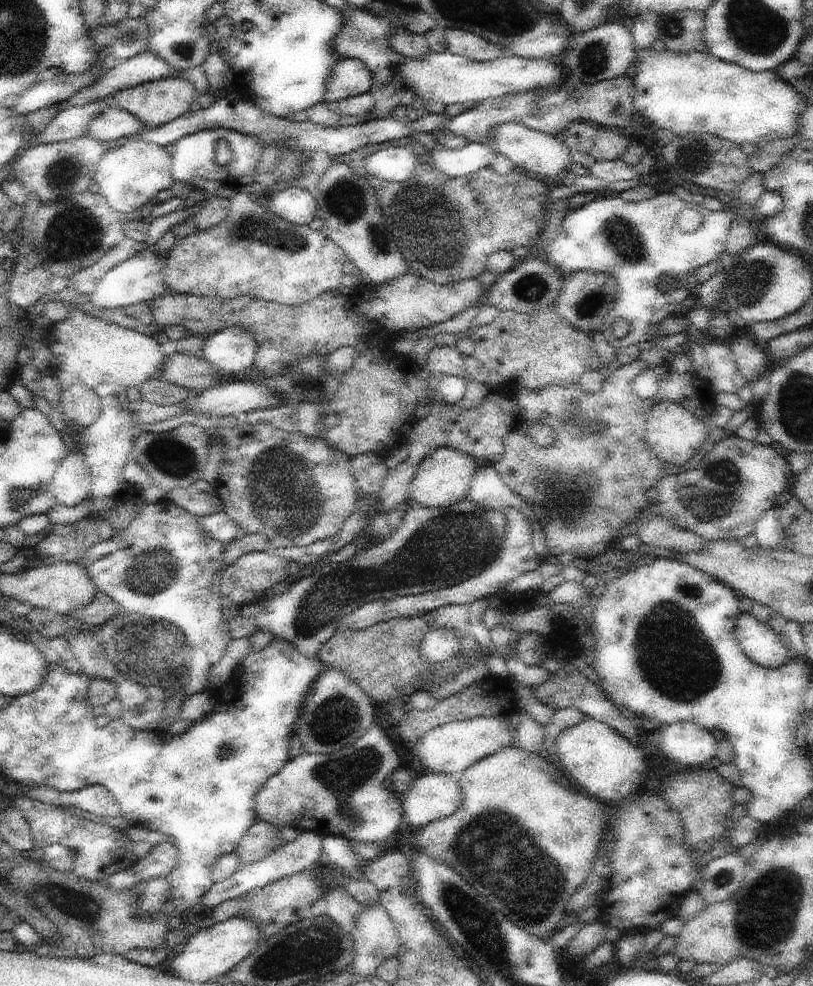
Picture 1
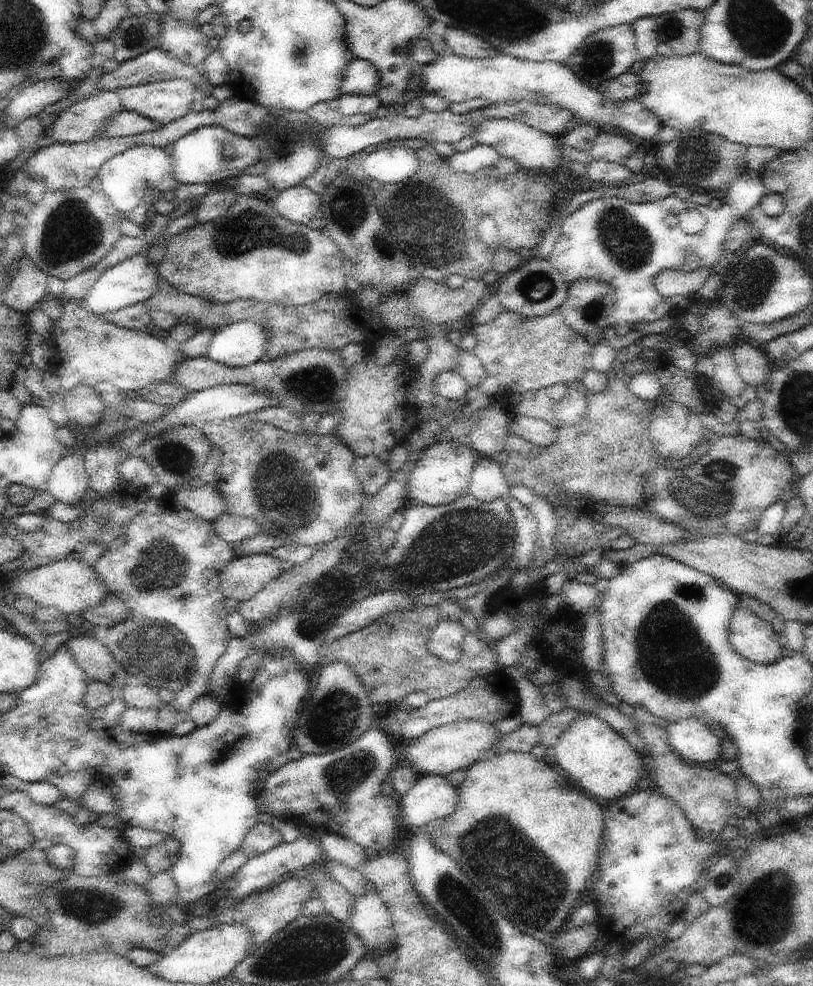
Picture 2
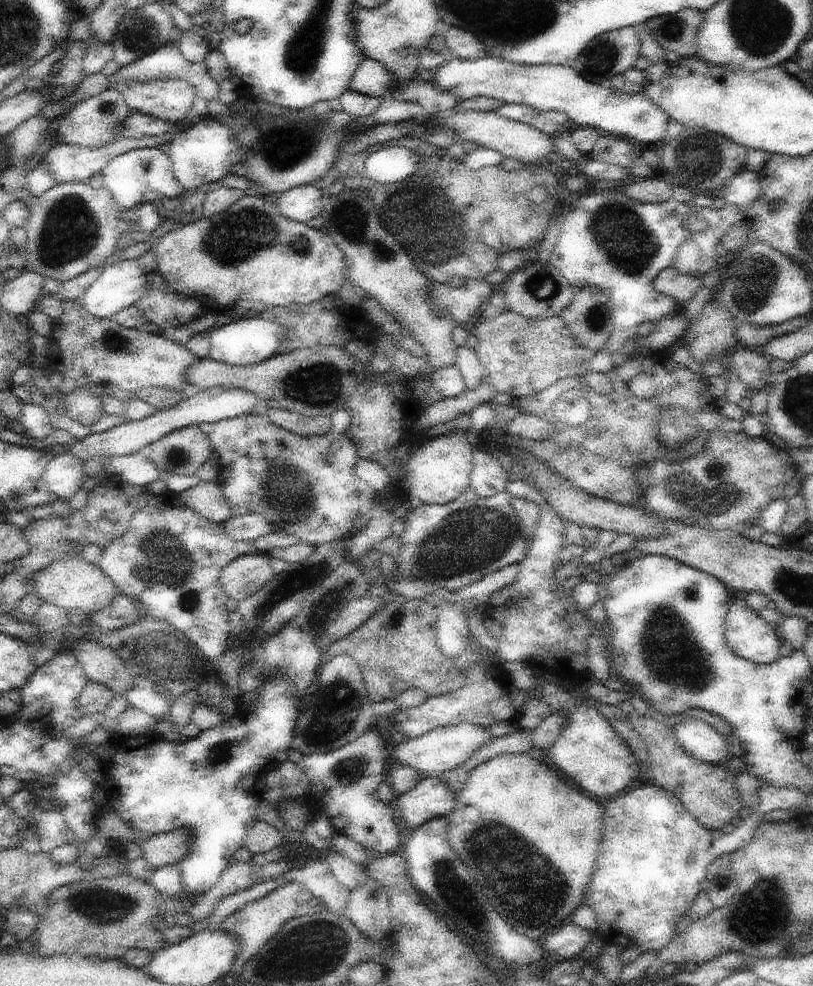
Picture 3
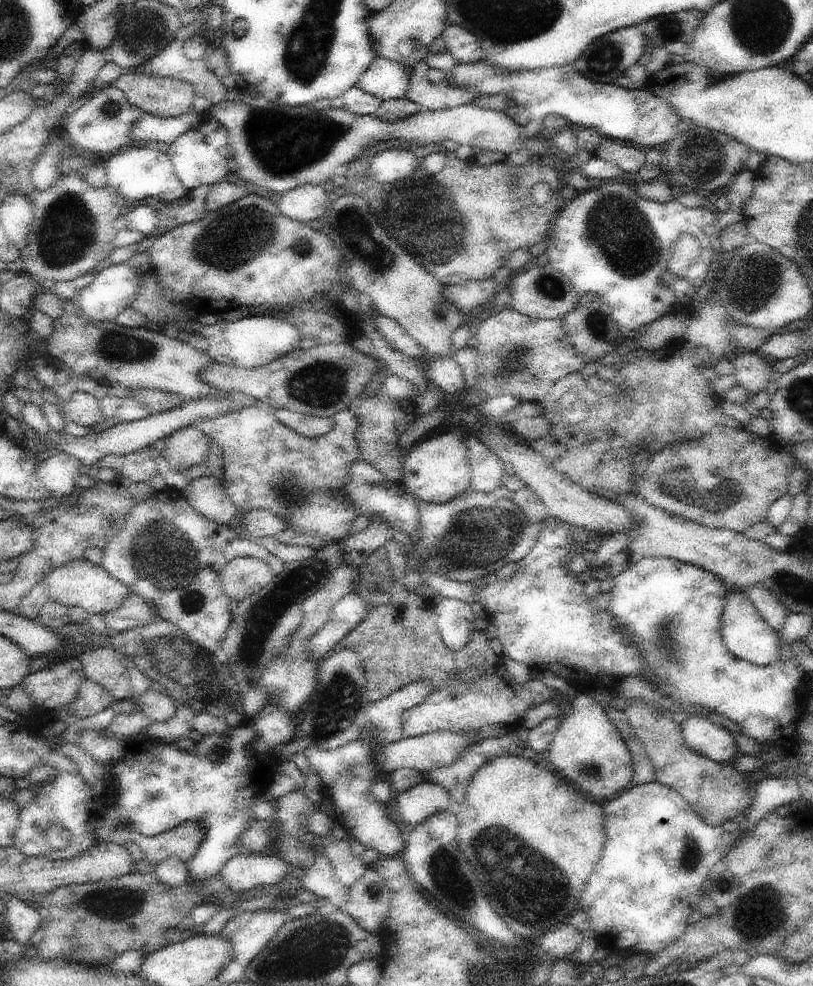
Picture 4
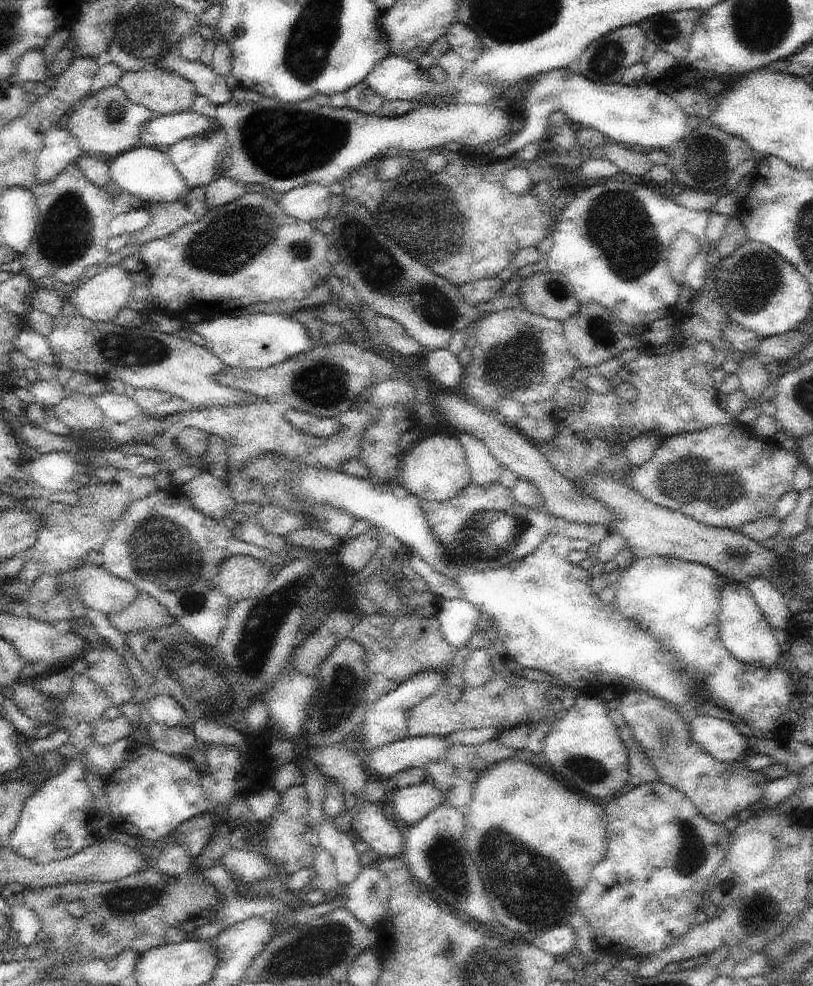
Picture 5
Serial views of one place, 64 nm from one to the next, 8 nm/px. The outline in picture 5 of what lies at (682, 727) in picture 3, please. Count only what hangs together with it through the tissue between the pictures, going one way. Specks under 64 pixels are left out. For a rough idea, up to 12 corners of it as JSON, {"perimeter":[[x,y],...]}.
{"perimeter":[[712,716],[690,720],[692,739],[721,762],[750,754],[735,724]]}

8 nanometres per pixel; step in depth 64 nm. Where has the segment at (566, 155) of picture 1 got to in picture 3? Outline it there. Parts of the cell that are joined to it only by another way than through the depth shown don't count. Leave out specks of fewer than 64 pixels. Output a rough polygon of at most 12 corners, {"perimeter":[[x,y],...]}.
{"perimeter":[[452,110],[428,120],[458,142],[539,164],[553,140],[492,111]]}

